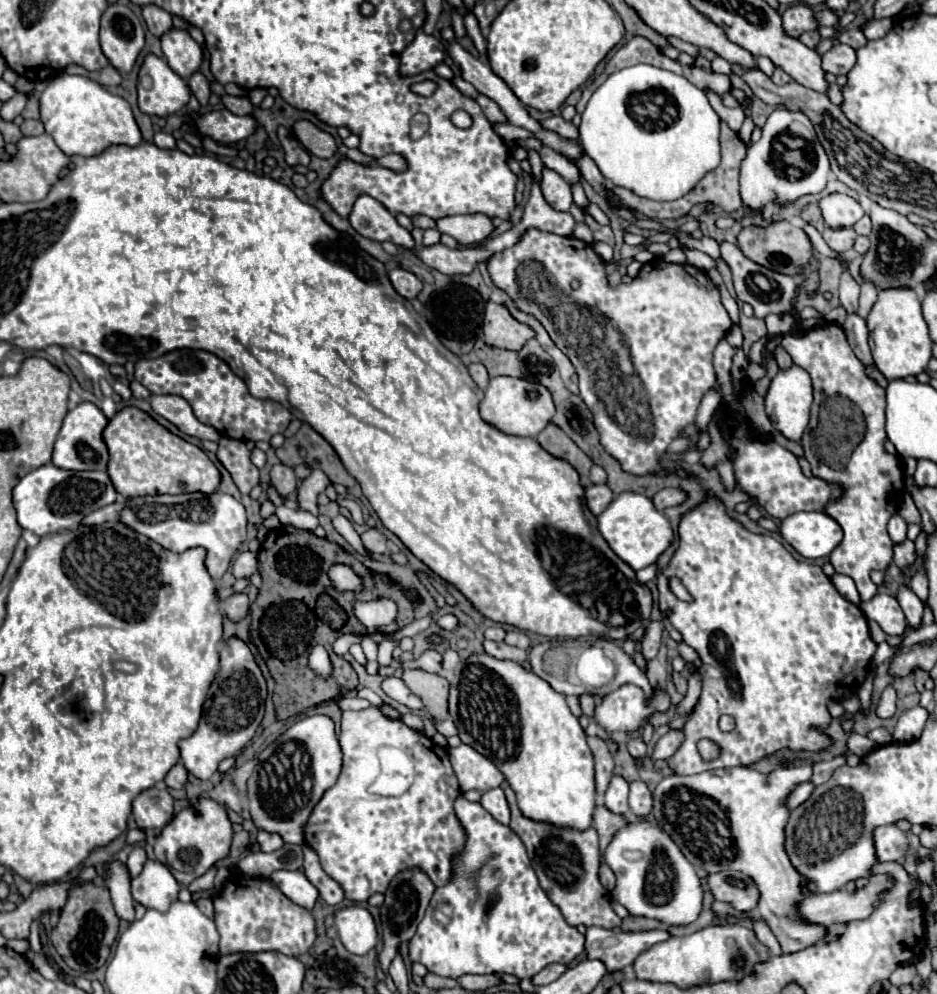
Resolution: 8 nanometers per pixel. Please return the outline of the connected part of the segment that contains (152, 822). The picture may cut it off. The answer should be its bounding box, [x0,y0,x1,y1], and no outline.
[134,789,174,829]

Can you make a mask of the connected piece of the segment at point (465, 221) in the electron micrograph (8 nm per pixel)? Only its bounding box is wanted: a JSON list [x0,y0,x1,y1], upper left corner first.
[436,215,494,245]

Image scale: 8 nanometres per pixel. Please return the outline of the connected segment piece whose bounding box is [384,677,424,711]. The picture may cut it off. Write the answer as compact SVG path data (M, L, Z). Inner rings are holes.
M386 677L386 679L384 679L384 693L386 693L390 699L406 705L406 707L412 709L412 711L420 711L420 709L424 707L422 701L404 685L404 681L402 681L400 677Z

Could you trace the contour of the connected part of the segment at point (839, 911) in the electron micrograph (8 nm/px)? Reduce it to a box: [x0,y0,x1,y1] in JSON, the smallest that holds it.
[800,873,894,925]

